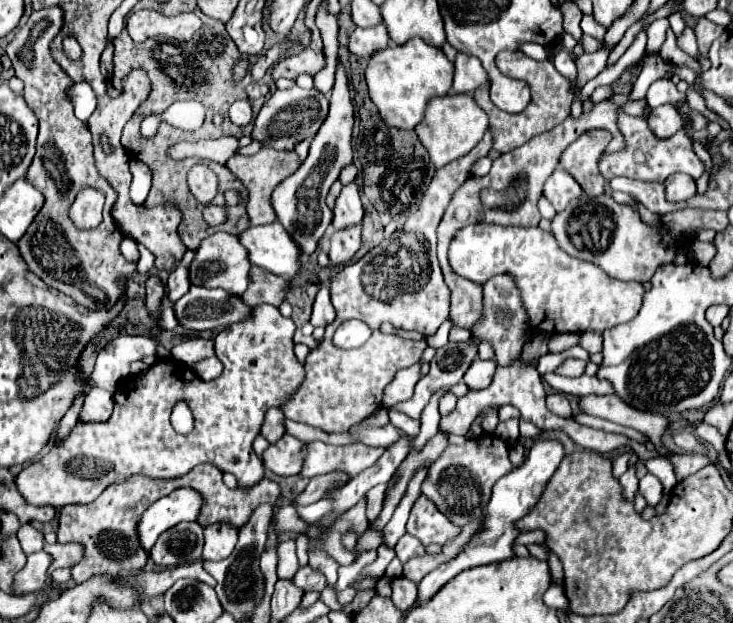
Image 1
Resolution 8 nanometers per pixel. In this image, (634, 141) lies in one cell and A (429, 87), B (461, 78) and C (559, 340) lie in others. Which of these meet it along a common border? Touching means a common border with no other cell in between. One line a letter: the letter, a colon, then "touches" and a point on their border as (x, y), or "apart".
A: apart
B: apart
C: apart

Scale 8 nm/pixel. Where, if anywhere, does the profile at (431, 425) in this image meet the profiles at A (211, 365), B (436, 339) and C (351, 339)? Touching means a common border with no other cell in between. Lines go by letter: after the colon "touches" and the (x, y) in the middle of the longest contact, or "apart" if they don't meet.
A: apart
B: apart
C: apart

